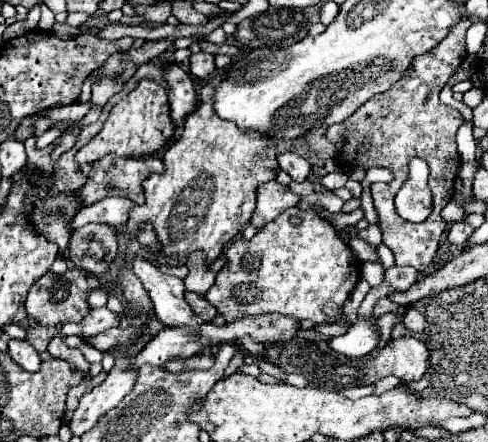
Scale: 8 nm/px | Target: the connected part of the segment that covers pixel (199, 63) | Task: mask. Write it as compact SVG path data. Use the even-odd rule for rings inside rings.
M206 52L192 54L192 74L194 74L194 76L204 78L204 76L212 74L214 70L216 70L214 56L210 56L210 54L206 54Z

